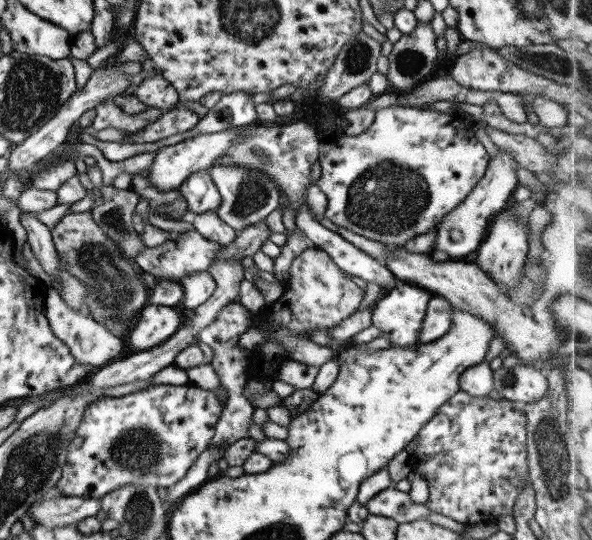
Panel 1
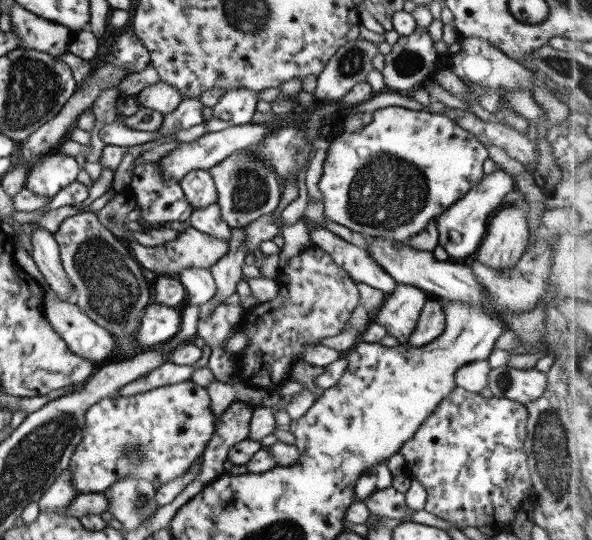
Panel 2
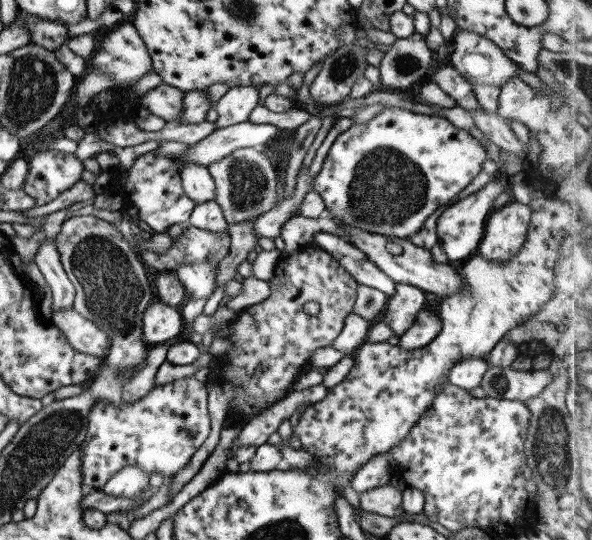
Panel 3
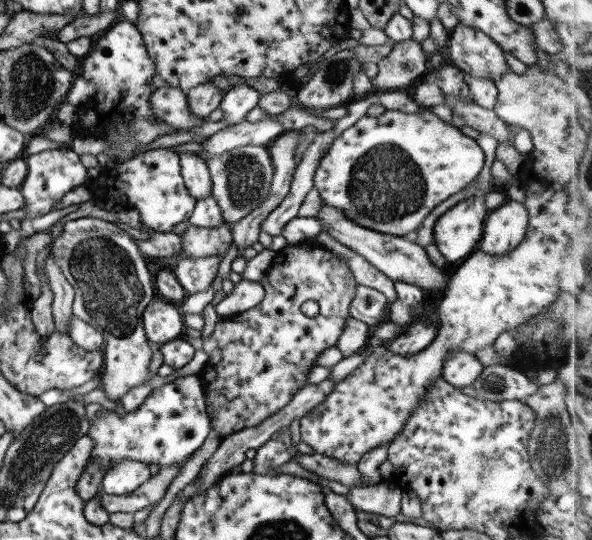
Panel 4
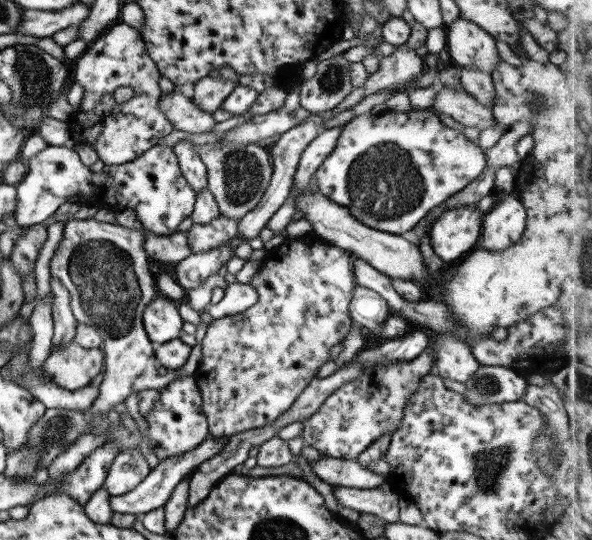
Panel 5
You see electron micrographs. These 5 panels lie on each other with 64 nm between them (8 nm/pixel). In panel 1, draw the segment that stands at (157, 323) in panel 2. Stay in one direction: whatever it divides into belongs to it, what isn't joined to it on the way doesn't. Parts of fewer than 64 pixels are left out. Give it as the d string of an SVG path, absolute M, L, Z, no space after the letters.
M146 304L125 339L137 351L143 351L165 342L182 323L183 316L174 307Z

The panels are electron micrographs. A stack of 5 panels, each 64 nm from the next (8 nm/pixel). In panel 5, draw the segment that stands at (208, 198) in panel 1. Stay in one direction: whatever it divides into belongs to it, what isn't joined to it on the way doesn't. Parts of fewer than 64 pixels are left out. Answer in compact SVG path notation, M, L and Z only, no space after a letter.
M179 140L172 147L174 156L178 162L179 170L187 185L197 193L207 186L206 168L196 154L194 145L185 140Z

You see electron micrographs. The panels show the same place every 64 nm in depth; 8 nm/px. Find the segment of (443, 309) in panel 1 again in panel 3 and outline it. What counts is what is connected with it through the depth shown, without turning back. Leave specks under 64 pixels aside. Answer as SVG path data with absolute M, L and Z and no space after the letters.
M422 306L417 312L415 321L407 331L399 337L396 346L401 350L415 350L429 344L441 330L441 318L437 307Z

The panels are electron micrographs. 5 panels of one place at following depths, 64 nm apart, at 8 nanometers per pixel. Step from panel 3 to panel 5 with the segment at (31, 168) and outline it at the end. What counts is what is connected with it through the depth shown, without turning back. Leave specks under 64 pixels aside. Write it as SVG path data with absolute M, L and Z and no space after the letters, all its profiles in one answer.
M160 142L131 162L103 165L99 173L92 172L88 166L81 163L73 149L47 145L46 148L43 148L35 156L27 160L26 173L23 175L21 182L14 187L17 201L15 201L12 215L15 224L18 226L27 227L43 223L73 194L81 194L82 197L91 198L95 192L99 194L99 190L101 190L104 195L101 196L98 202L99 205L111 203L117 209L129 208L129 210L133 210L135 218L141 224L142 229L154 232L157 236L169 236L169 234L177 231L177 224L192 213L195 198L195 191L187 185L187 181L183 178L172 148Z

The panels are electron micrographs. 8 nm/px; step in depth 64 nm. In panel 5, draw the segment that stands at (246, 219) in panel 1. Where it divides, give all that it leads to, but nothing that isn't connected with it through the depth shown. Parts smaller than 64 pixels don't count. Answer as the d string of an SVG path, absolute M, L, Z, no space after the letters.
M253 143L245 146L241 144L226 144L226 146L201 144L194 148L206 168L206 189L213 195L219 215L239 220L257 205L272 176L269 149L260 148Z

